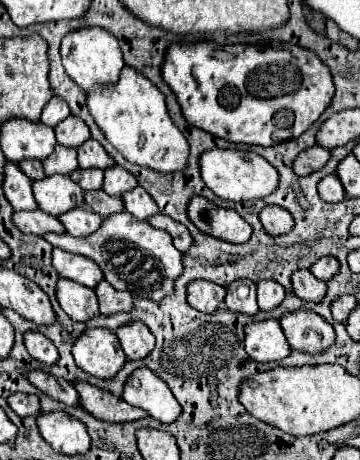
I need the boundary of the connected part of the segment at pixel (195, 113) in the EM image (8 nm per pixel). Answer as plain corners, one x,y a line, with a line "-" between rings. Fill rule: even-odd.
208,42
196,46
174,44
166,52
162,76
170,90
176,94
188,124
222,140
236,144
258,144
264,148
304,134
322,116
334,98
334,82
326,64
318,60
314,52
288,44
278,44
276,48
264,50
244,44
234,44
228,48
216,48
216,44

